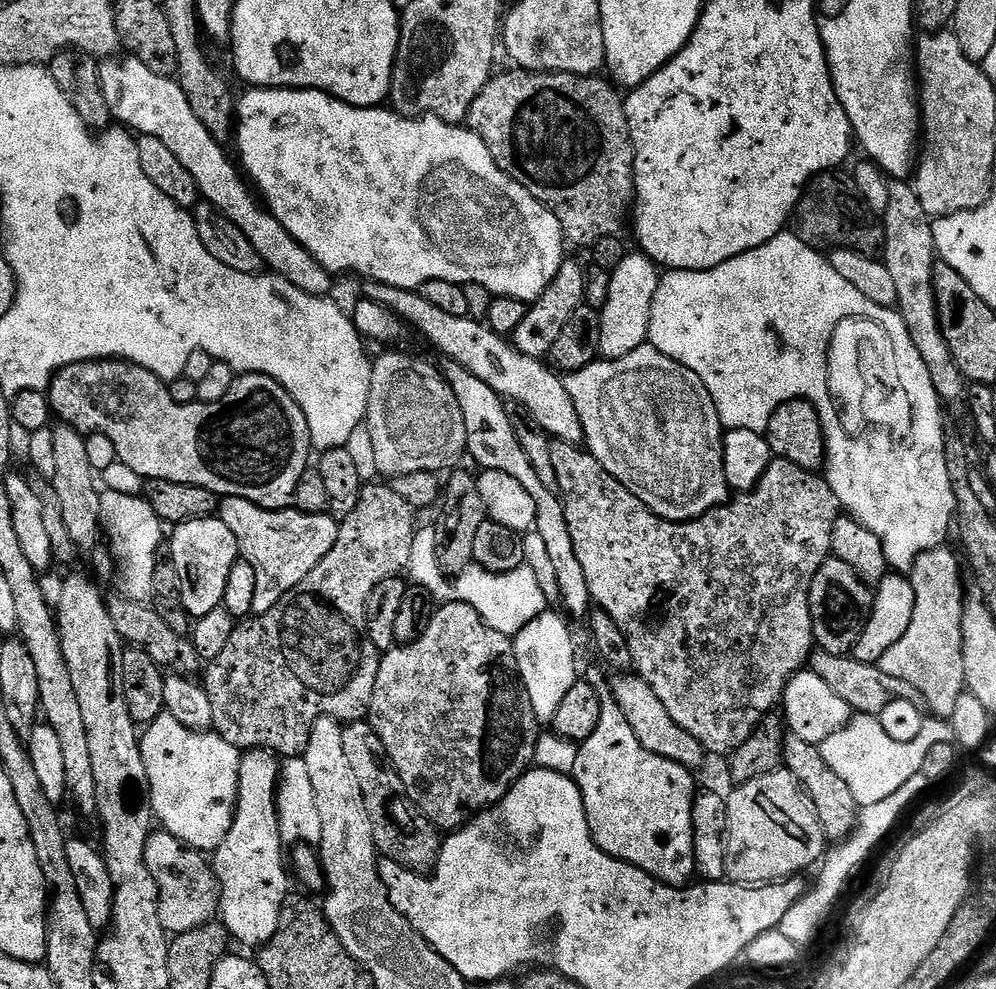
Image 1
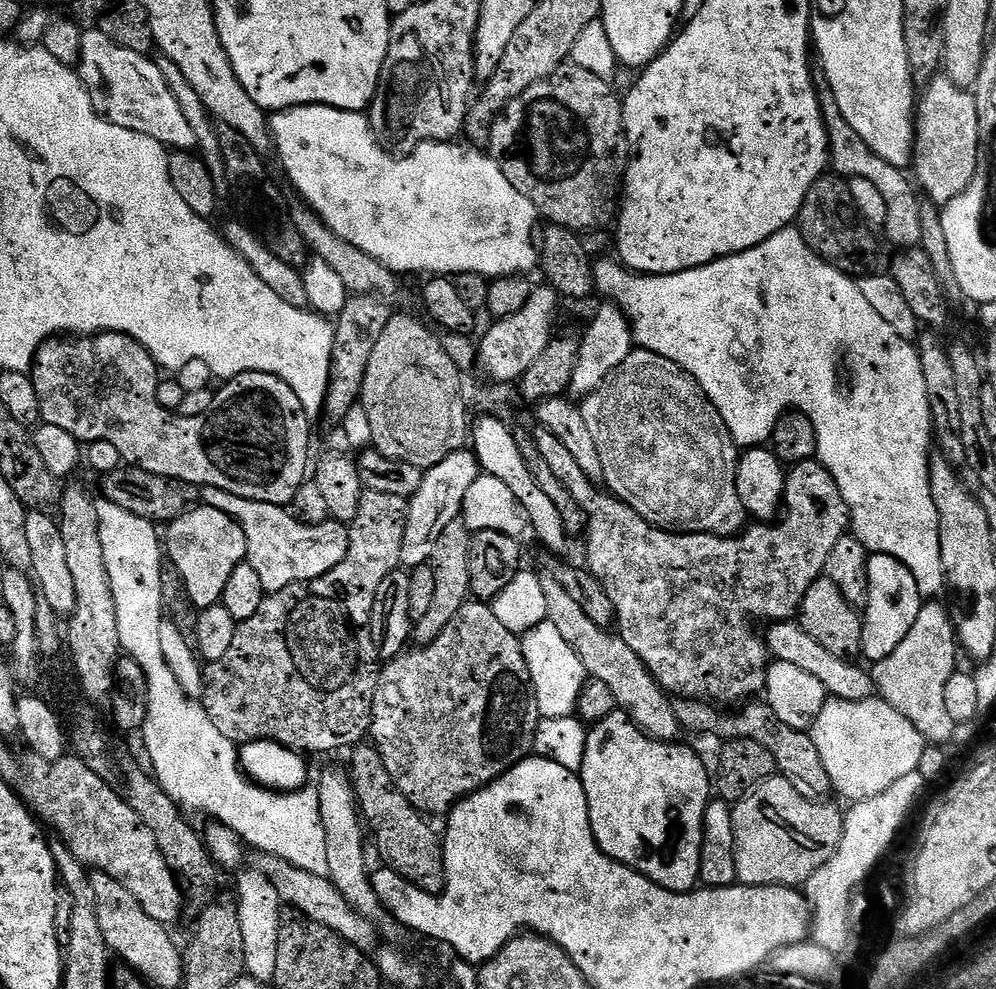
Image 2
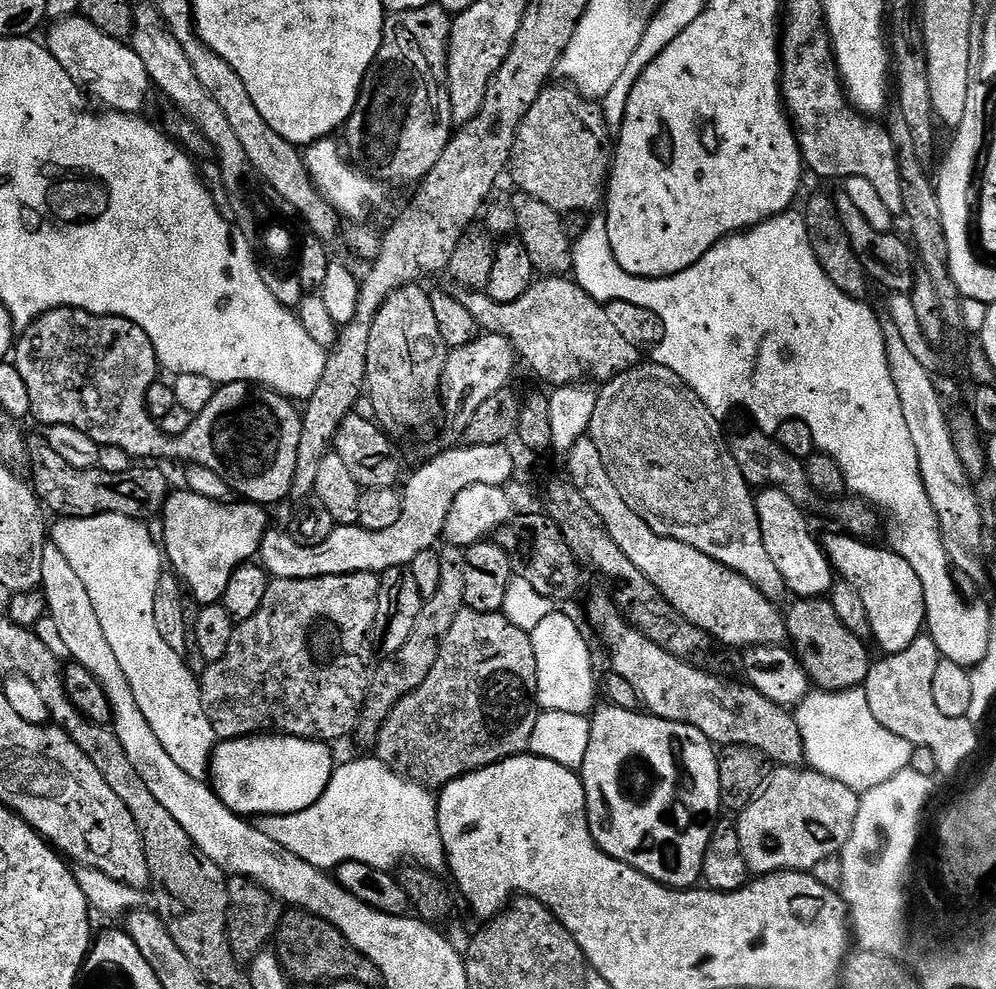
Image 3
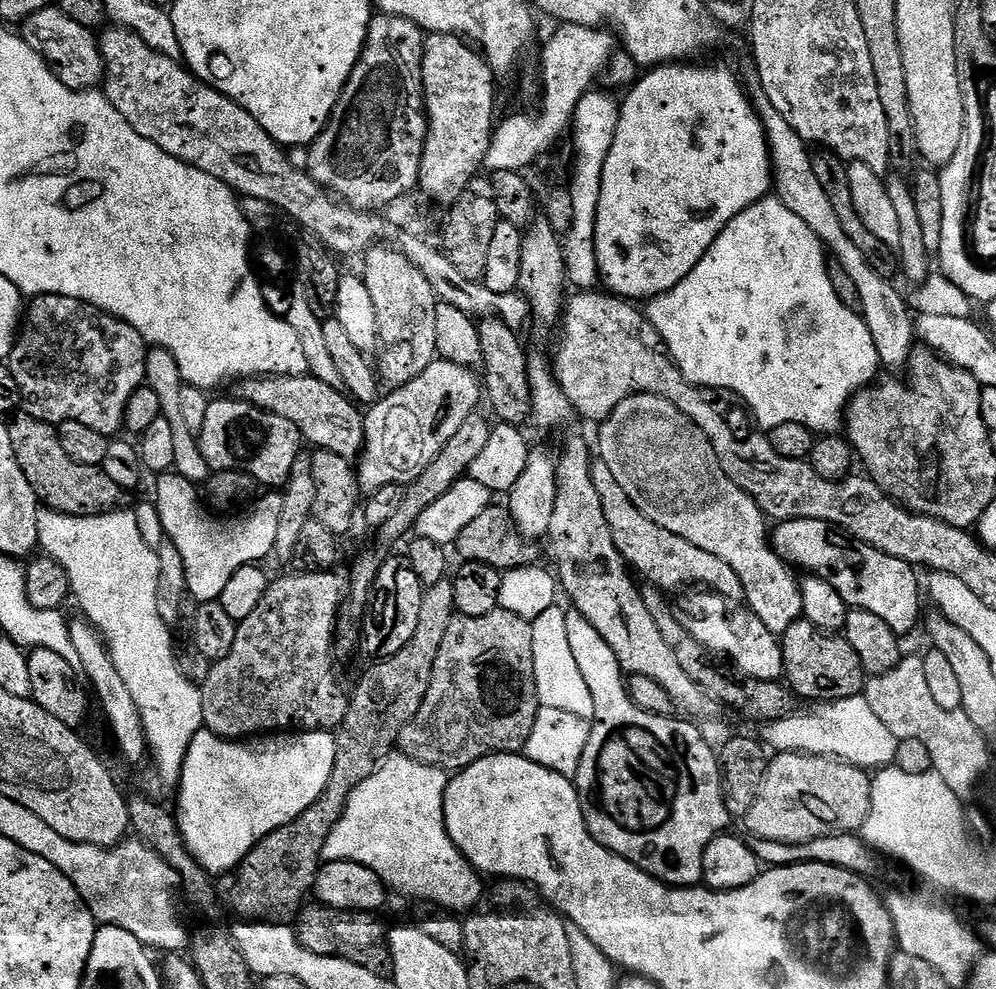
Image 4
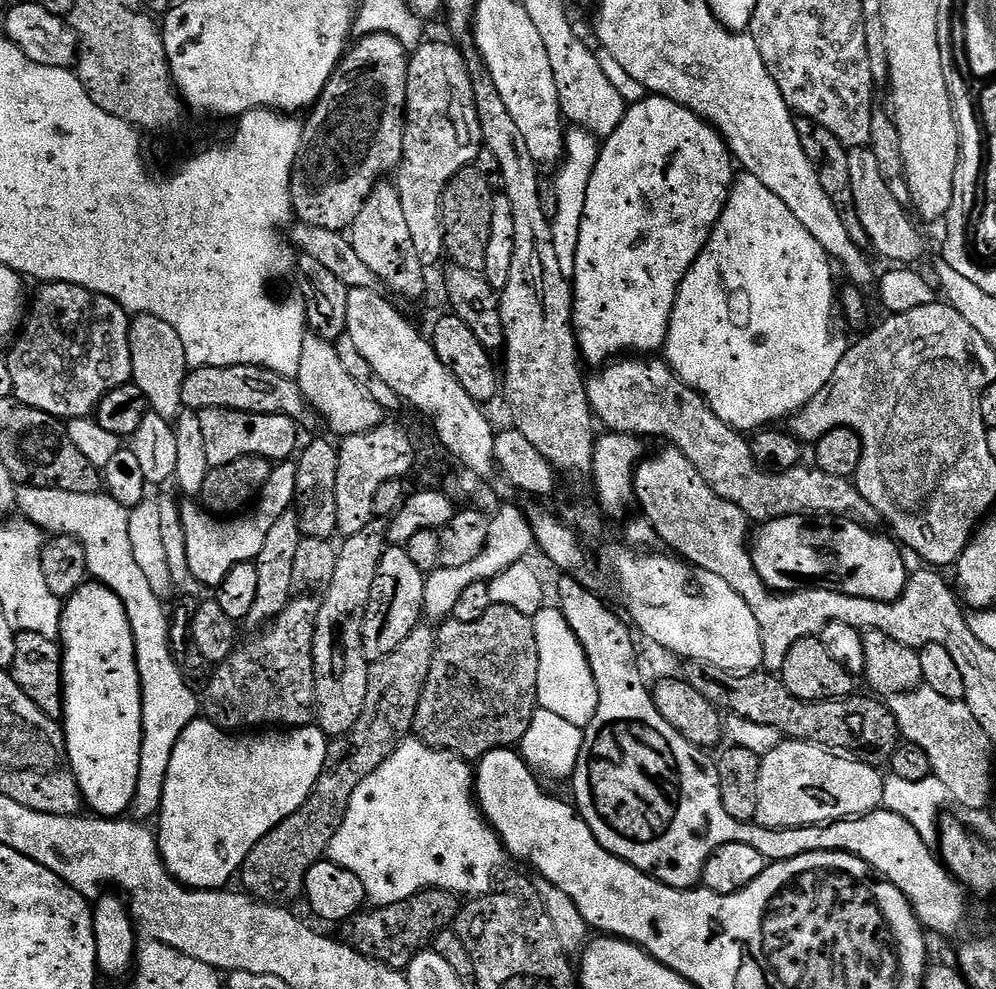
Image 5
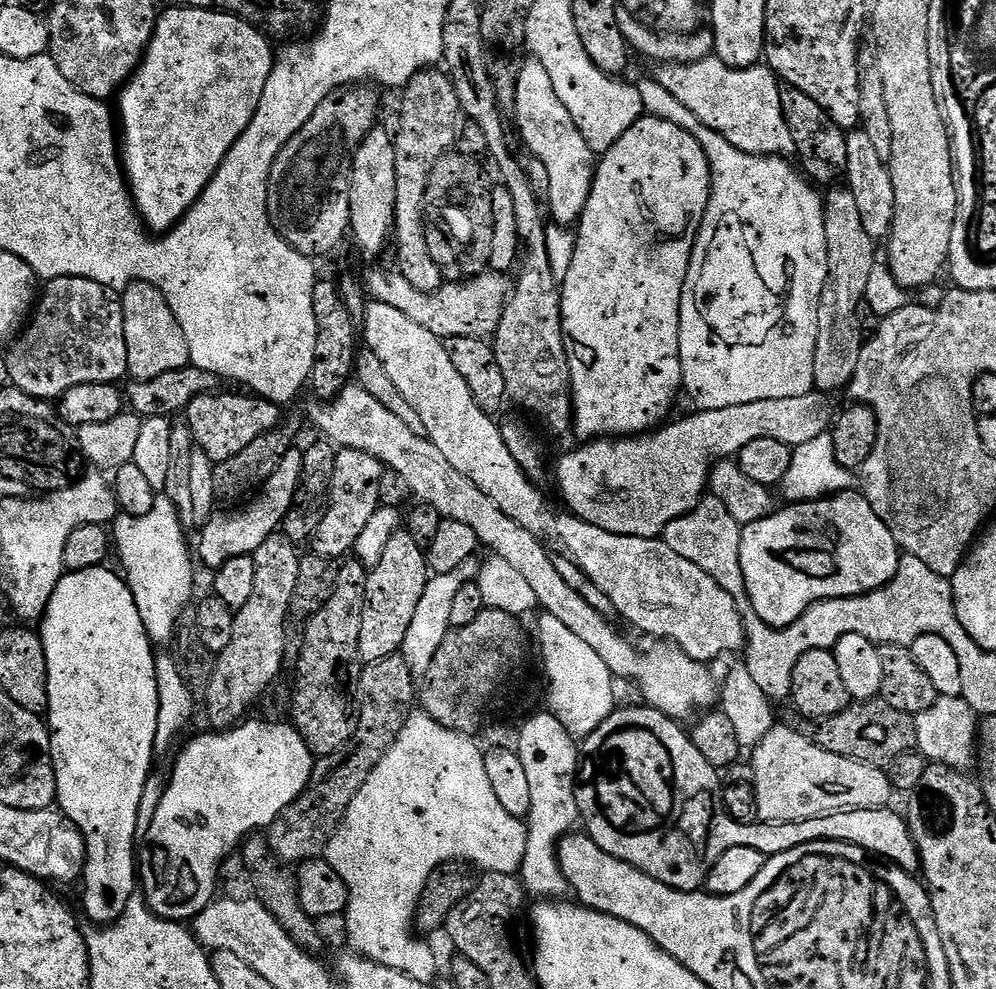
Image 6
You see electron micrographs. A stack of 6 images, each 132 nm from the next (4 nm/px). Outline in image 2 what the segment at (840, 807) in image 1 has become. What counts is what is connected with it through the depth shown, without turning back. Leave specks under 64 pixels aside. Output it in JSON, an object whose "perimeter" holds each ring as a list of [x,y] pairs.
{"perimeter":[[[677,699],[674,704],[676,717],[681,729],[692,732],[709,732],[712,736],[720,736],[726,740],[753,740],[766,746],[770,754],[774,754],[776,771],[802,794],[802,798],[817,802],[833,795],[834,789],[830,782],[830,774],[826,774],[826,766],[822,766],[822,756],[818,754],[818,746],[814,746],[811,735],[807,731],[791,728],[774,714],[774,710],[767,702],[748,702],[739,709],[737,716],[723,716],[719,707],[703,700]]]}

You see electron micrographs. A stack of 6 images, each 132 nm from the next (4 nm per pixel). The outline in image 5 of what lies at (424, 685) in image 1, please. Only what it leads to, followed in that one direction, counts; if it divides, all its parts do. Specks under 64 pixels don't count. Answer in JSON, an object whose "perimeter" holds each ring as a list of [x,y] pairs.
{"perimeter":[[[493,604],[490,610],[486,610],[486,614],[482,614],[482,618],[478,618],[478,622],[458,622],[449,618],[439,625],[440,632],[438,628],[435,633],[436,649],[430,666],[430,674],[426,678],[426,686],[422,690],[422,698],[418,702],[418,710],[412,723],[415,739],[421,740],[422,743],[428,744],[432,748],[441,748],[443,752],[453,752],[461,760],[469,762],[479,761],[481,756],[490,754],[499,748],[512,748],[521,743],[538,707],[536,702],[538,694],[538,642],[532,621],[533,617],[522,614],[510,606]]]}

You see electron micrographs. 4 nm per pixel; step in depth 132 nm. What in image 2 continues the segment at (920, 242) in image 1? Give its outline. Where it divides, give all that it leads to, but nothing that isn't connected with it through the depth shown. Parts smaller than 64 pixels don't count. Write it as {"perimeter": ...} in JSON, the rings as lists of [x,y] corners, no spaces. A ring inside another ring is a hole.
{"perimeter":[[[824,90],[819,93],[820,113],[824,115],[824,125],[828,128],[828,154],[830,157],[830,168],[835,175],[841,178],[851,178],[861,176],[866,178],[866,182],[874,182],[878,190],[882,193],[882,199],[886,201],[886,222],[882,229],[883,235],[888,235],[888,240],[892,244],[897,244],[896,248],[907,250],[913,246],[919,245],[921,234],[920,205],[916,200],[918,197],[917,189],[913,181],[908,180],[905,169],[890,166],[862,138],[858,138],[858,130],[842,118],[842,110],[838,110],[838,102],[833,98],[831,91]],[[913,188],[913,189],[912,189]]]}

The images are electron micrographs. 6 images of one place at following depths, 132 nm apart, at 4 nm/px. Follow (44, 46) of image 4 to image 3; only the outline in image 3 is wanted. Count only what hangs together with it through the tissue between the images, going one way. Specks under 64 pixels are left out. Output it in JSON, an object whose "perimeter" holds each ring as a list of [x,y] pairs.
{"perimeter":[[[79,14],[55,21],[51,27],[46,39],[48,53],[75,84],[84,90],[89,88],[105,104],[105,109],[129,114],[143,113],[150,81],[146,66],[142,66],[142,58],[138,58],[132,47],[125,41],[102,34],[98,26]]]}

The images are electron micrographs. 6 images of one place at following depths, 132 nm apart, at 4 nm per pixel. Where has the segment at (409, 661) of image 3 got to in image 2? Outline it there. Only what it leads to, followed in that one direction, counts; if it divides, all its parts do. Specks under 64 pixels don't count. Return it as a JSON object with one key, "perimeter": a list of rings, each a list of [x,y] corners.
{"perimeter":[[[456,519],[438,534],[438,538],[432,544],[430,567],[434,574],[434,602],[430,602],[430,610],[422,614],[422,618],[415,621],[414,640],[417,645],[429,644],[446,628],[450,618],[458,614],[463,604],[470,600],[470,542],[472,537],[464,524],[463,519]]]}

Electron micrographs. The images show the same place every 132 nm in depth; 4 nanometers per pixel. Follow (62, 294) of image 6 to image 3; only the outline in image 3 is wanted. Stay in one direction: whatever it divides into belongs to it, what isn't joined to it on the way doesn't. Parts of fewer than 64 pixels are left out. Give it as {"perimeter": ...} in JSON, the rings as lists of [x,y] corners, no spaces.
{"perimeter":[[[55,308],[19,333],[14,344],[14,363],[30,394],[31,415],[37,416],[44,426],[74,426],[95,444],[118,446],[118,450],[126,450],[137,461],[147,461],[144,459],[148,456],[150,417],[144,406],[144,389],[150,383],[148,367],[153,367],[154,353],[142,326],[121,316],[95,316],[77,308]]]}

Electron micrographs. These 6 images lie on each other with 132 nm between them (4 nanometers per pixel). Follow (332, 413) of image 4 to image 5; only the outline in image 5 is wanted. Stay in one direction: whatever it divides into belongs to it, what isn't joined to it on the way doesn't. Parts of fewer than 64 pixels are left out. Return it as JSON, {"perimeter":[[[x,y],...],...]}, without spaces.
{"perimeter":[[[253,364],[192,368],[182,386],[182,405],[197,414],[206,410],[238,410],[250,414],[282,414],[297,422],[310,412],[308,400],[293,377]]]}

